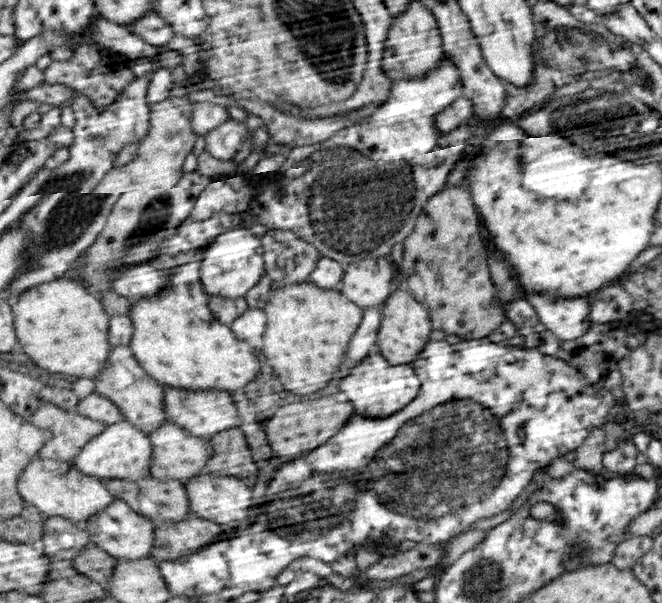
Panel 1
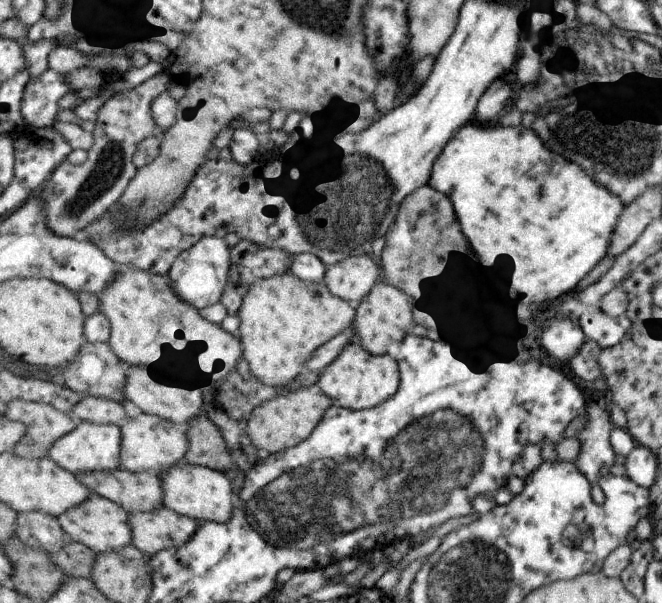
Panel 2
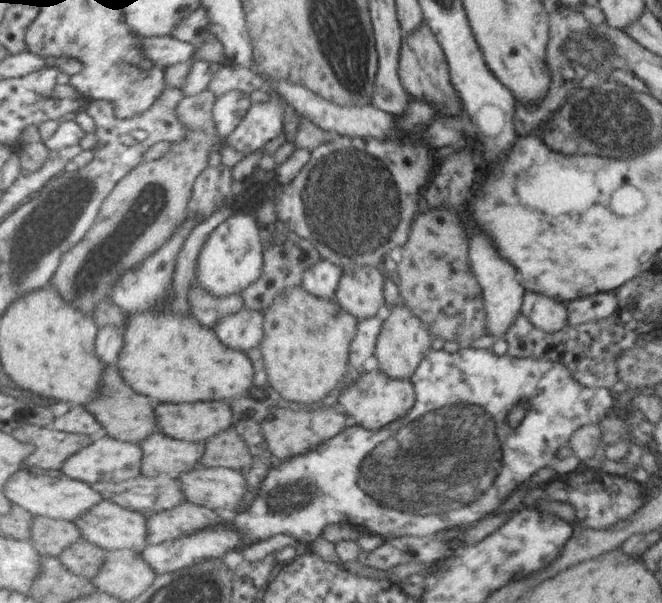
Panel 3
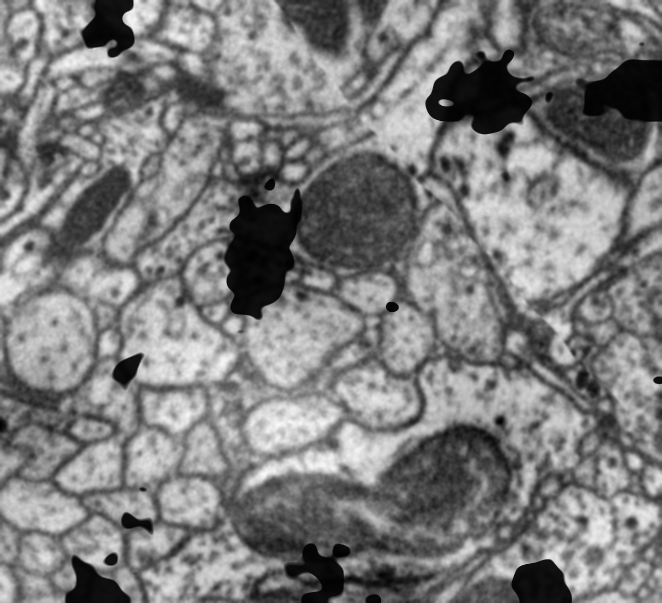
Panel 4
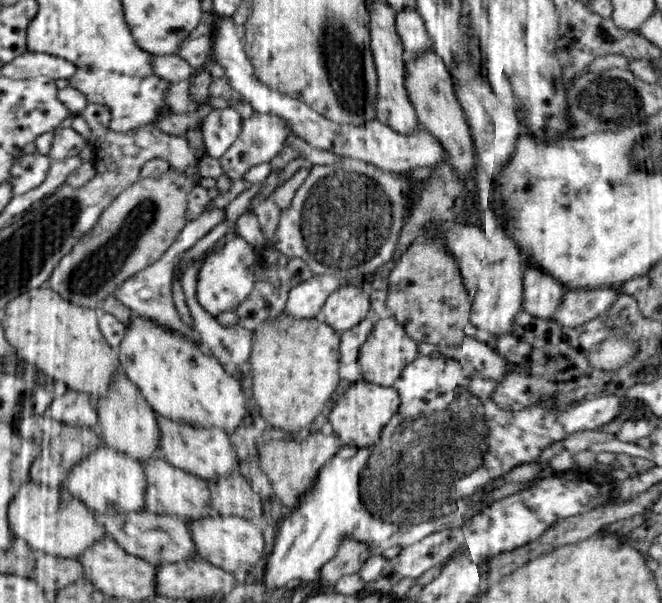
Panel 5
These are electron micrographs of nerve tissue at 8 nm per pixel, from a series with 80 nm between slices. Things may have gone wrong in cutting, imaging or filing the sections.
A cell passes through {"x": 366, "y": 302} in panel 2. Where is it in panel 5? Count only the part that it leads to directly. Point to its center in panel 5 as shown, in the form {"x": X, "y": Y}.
{"x": 386, "y": 353}

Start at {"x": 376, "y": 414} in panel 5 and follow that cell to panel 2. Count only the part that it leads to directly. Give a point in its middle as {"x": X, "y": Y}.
{"x": 358, "y": 380}

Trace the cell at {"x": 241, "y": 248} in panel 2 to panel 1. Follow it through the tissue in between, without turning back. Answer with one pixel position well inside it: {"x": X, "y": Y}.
{"x": 289, "y": 260}

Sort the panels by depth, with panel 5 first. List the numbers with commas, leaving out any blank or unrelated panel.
5, 3, 1, 4, 2

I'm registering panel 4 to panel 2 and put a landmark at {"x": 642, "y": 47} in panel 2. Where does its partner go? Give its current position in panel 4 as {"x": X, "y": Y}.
{"x": 631, "y": 25}

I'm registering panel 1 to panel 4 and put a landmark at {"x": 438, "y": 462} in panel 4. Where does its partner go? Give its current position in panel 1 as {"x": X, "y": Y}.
{"x": 433, "y": 433}

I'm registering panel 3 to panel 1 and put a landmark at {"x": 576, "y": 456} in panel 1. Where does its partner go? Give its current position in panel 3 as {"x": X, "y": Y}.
{"x": 575, "y": 448}

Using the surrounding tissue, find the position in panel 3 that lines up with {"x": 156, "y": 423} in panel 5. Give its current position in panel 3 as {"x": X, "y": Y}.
{"x": 161, "y": 414}

